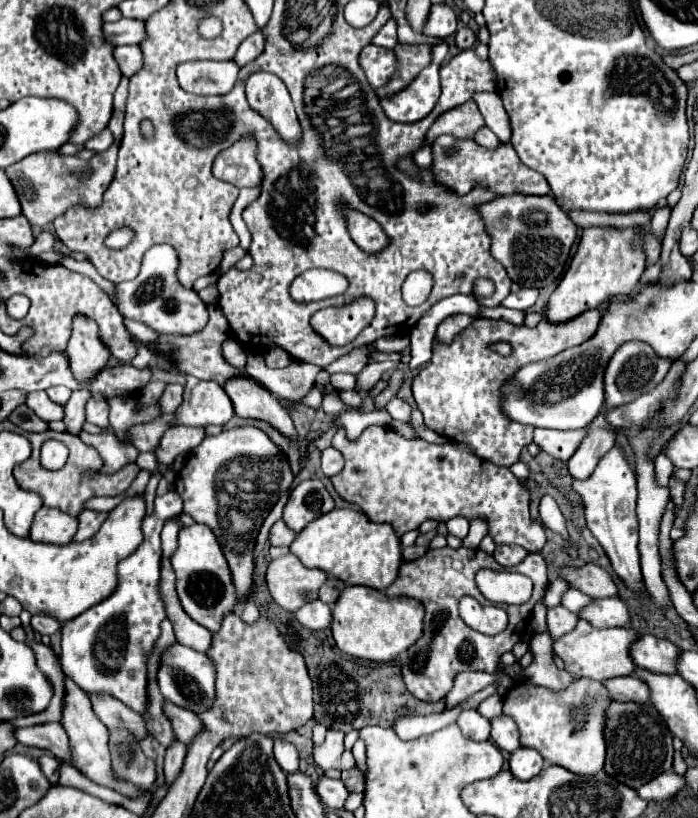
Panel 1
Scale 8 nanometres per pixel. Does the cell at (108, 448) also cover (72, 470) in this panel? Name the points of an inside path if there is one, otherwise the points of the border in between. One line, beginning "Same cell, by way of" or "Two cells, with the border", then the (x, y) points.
Two cells, with the border (78, 435), (85, 445), (94, 447), (99, 452), (99, 455), (103, 458), (101, 472), (104, 474), (116, 473), (128, 464), (135, 462)

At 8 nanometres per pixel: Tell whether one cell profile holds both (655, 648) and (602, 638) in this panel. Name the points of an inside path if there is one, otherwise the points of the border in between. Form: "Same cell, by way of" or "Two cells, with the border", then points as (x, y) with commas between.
Two cells, with the border (638, 668), (638, 665), (633, 661), (630, 652), (633, 643), (636, 643), (636, 640), (639, 640), (642, 634)

